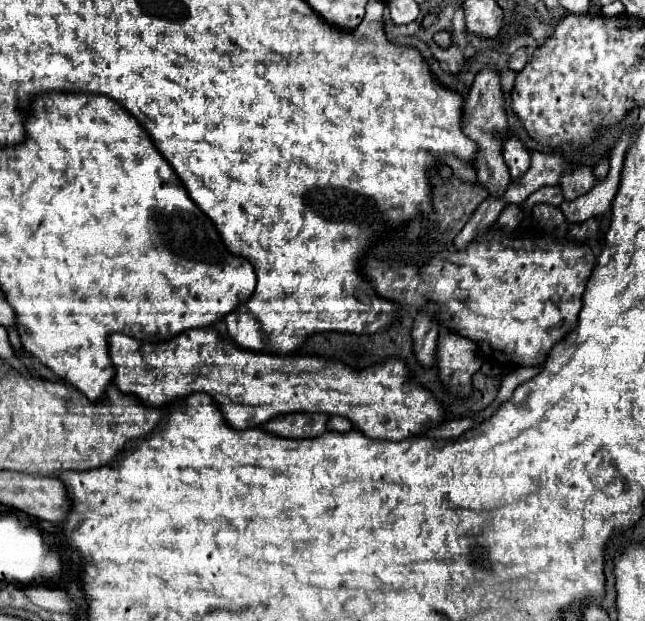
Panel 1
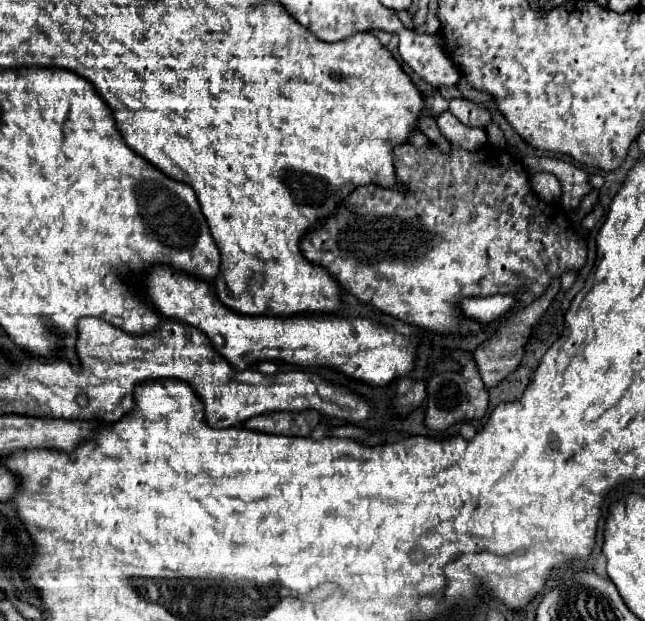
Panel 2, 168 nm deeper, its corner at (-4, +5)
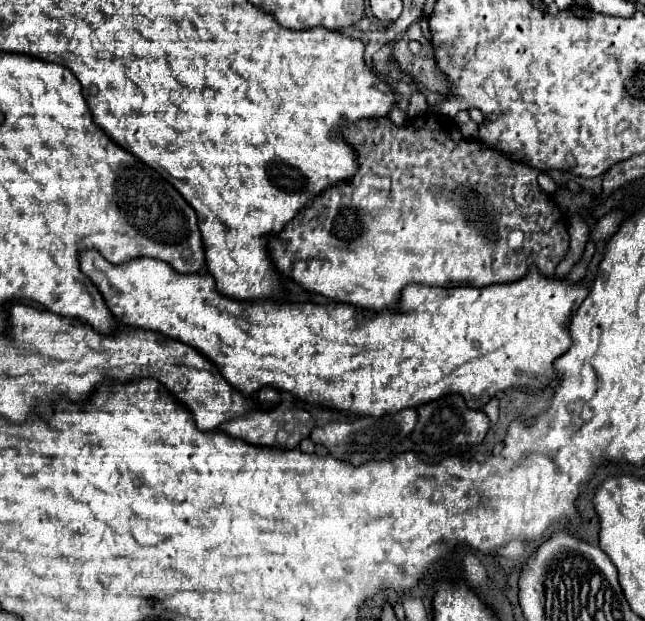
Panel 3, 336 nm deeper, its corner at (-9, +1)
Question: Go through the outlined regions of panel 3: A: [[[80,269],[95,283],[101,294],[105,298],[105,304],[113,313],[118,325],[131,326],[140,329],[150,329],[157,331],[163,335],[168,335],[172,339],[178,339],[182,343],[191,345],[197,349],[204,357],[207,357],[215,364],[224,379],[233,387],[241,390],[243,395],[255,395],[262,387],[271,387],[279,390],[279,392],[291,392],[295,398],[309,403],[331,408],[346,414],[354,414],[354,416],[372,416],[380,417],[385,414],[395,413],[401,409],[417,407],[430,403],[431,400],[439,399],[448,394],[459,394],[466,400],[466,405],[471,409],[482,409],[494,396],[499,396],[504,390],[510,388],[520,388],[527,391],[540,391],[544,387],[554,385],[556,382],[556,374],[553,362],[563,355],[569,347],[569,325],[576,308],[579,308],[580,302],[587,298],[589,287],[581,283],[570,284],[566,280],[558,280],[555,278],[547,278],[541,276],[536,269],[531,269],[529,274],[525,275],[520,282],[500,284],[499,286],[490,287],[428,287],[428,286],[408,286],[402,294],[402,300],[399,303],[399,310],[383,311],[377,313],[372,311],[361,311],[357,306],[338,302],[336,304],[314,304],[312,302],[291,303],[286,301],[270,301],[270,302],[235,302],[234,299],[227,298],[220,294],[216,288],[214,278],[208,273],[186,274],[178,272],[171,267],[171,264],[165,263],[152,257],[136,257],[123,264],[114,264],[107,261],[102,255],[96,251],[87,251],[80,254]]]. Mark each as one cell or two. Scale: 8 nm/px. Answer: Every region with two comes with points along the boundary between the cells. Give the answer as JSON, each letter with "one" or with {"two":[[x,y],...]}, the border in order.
{"A":"one"}

